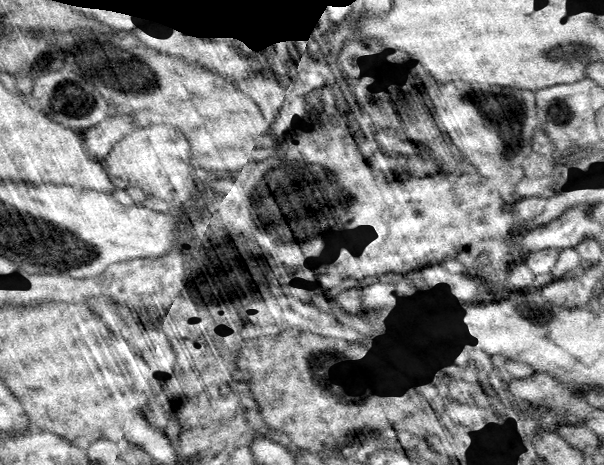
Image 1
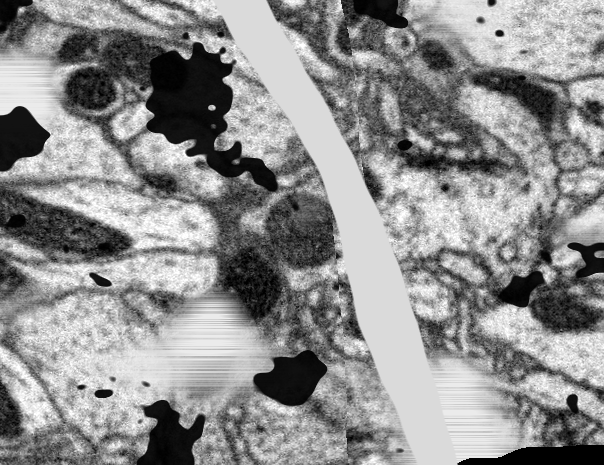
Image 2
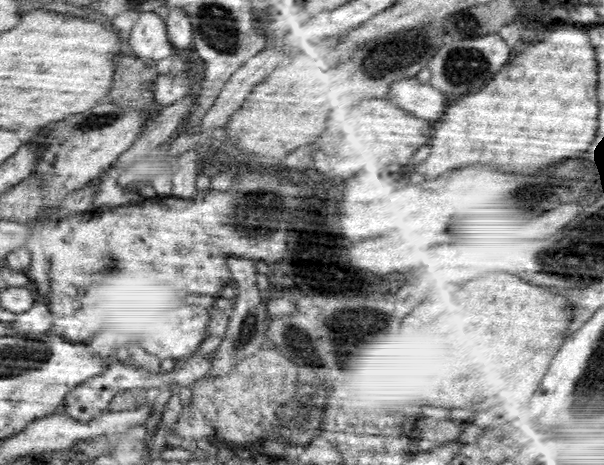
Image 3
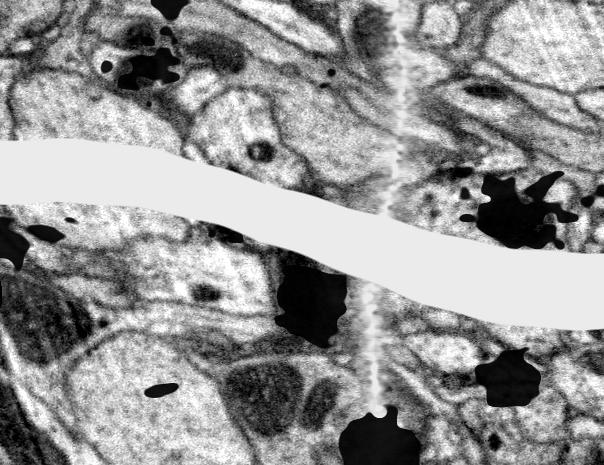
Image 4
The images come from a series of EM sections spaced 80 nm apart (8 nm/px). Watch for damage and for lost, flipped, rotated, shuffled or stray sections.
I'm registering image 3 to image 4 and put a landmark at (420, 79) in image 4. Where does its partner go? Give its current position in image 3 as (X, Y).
(169, 97)

